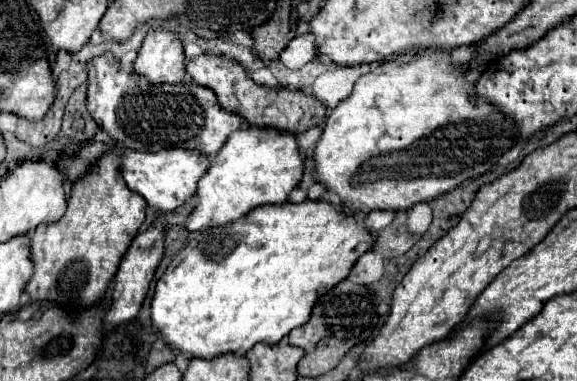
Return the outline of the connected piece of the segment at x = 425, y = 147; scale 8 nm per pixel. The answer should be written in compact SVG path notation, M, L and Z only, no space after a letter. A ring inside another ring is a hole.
M421 50L421 54L405 54L381 64L361 76L351 96L327 114L313 154L315 180L335 192L351 214L369 214L373 210L407 210L417 202L433 200L457 188L467 178L481 176L515 144L515 128L491 104L479 98L473 100L473 94L475 86L451 64L451 56L445 50Z

